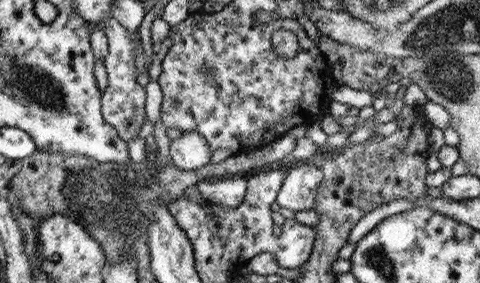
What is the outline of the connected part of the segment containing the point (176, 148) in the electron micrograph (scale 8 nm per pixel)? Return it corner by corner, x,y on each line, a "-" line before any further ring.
182,131
180,138
169,142
168,155
173,166
182,171
188,171
209,164
211,152
198,133

